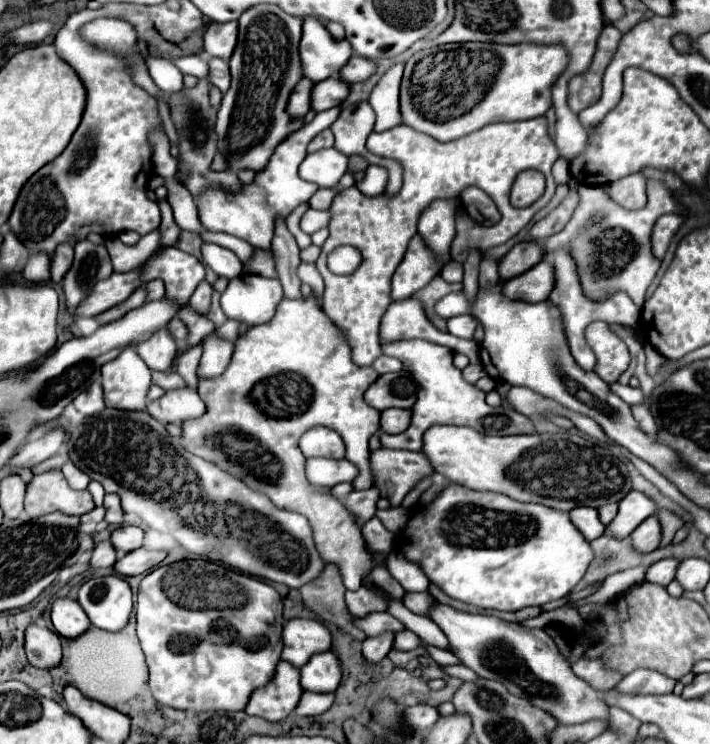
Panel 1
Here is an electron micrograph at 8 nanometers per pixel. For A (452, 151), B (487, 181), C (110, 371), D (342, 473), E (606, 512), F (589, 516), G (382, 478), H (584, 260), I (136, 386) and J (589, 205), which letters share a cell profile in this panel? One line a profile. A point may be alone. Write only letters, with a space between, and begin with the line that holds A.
A B
C I
D
E
F
G
H J

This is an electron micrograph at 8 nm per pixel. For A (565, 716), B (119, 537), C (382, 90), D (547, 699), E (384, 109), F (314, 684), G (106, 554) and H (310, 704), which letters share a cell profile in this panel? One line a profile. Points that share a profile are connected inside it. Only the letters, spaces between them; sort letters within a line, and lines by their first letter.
A D
B
C E
F
G
H

